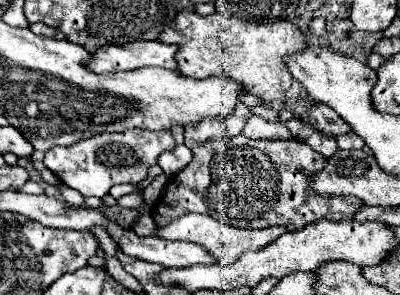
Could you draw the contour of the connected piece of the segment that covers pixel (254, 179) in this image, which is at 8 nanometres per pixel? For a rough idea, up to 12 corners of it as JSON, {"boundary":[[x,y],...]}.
{"boundary":[[185,128],[159,226],[183,212],[239,228],[349,220],[353,196],[309,178],[309,144]]}

